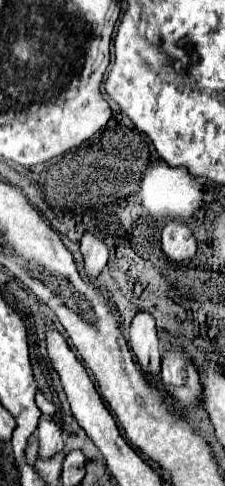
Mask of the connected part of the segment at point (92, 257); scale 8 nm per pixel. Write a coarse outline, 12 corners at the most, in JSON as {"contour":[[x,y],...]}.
{"contour":[[91,233],[81,239],[85,273],[95,281],[107,265],[109,249]]}

